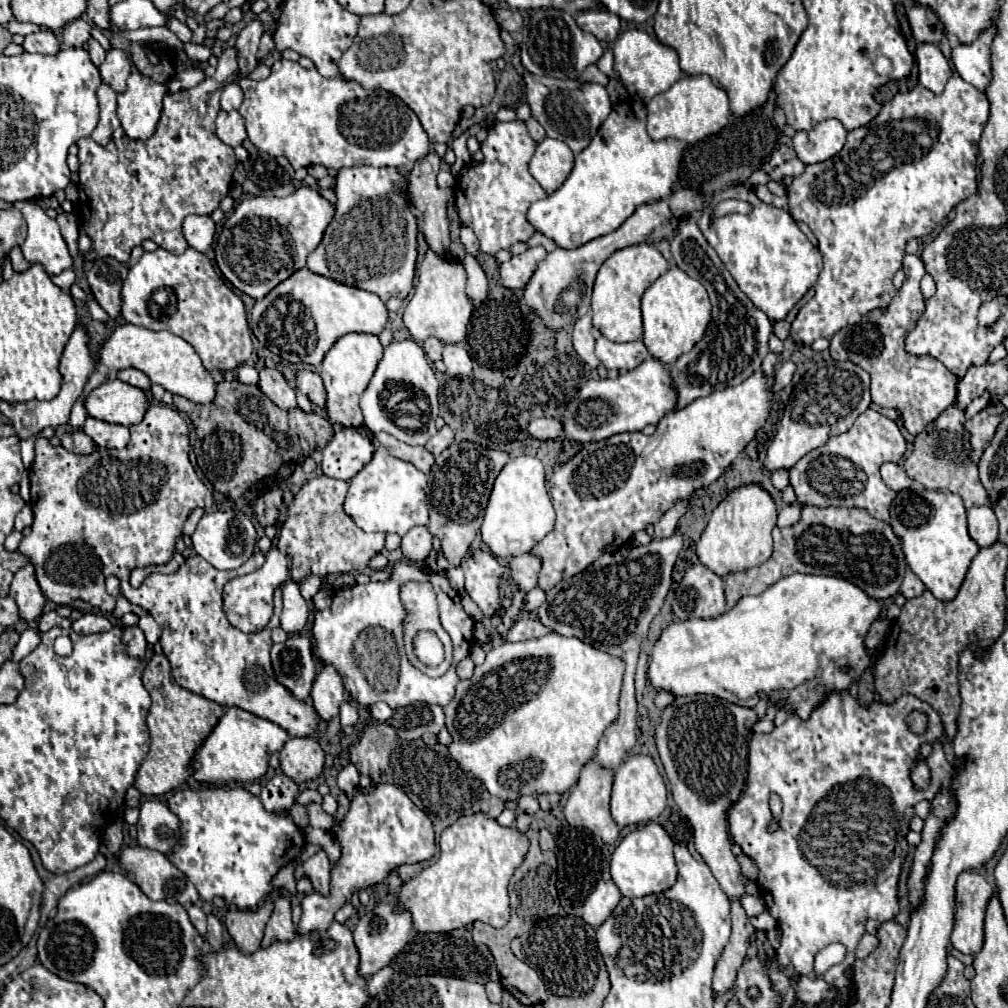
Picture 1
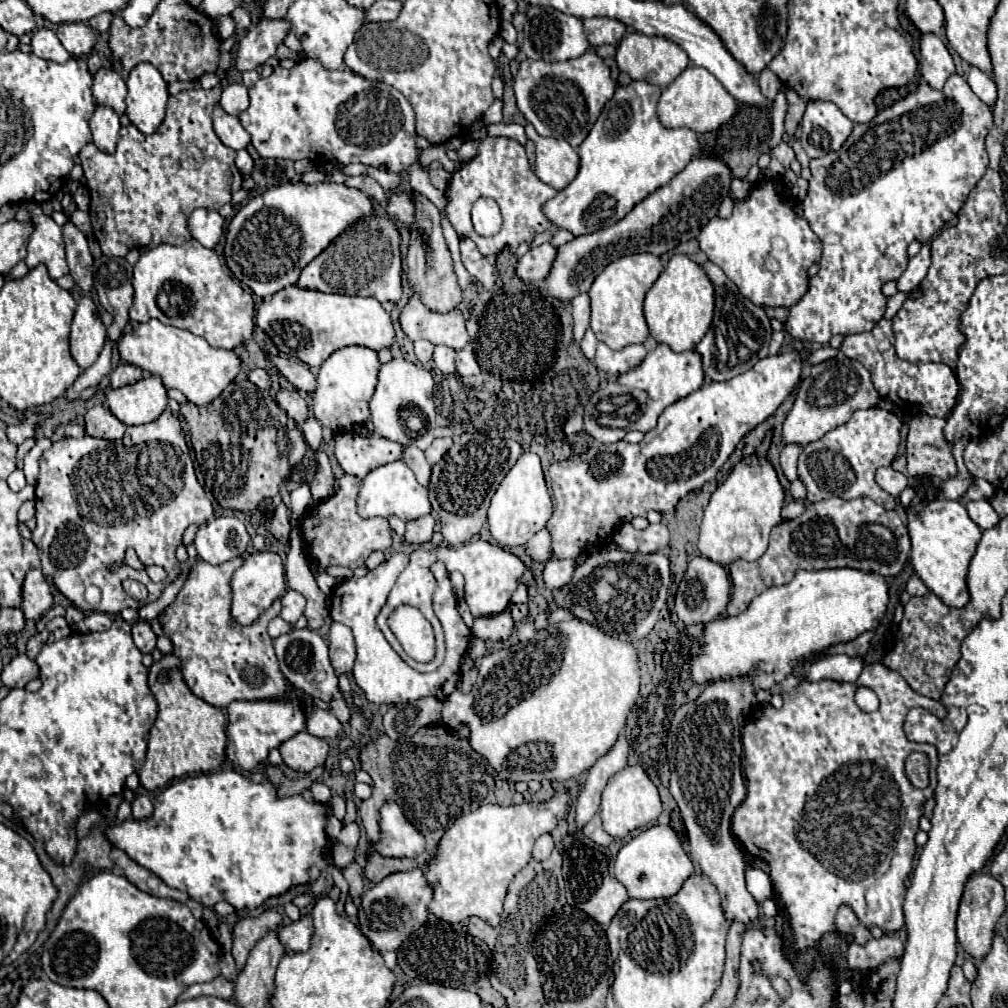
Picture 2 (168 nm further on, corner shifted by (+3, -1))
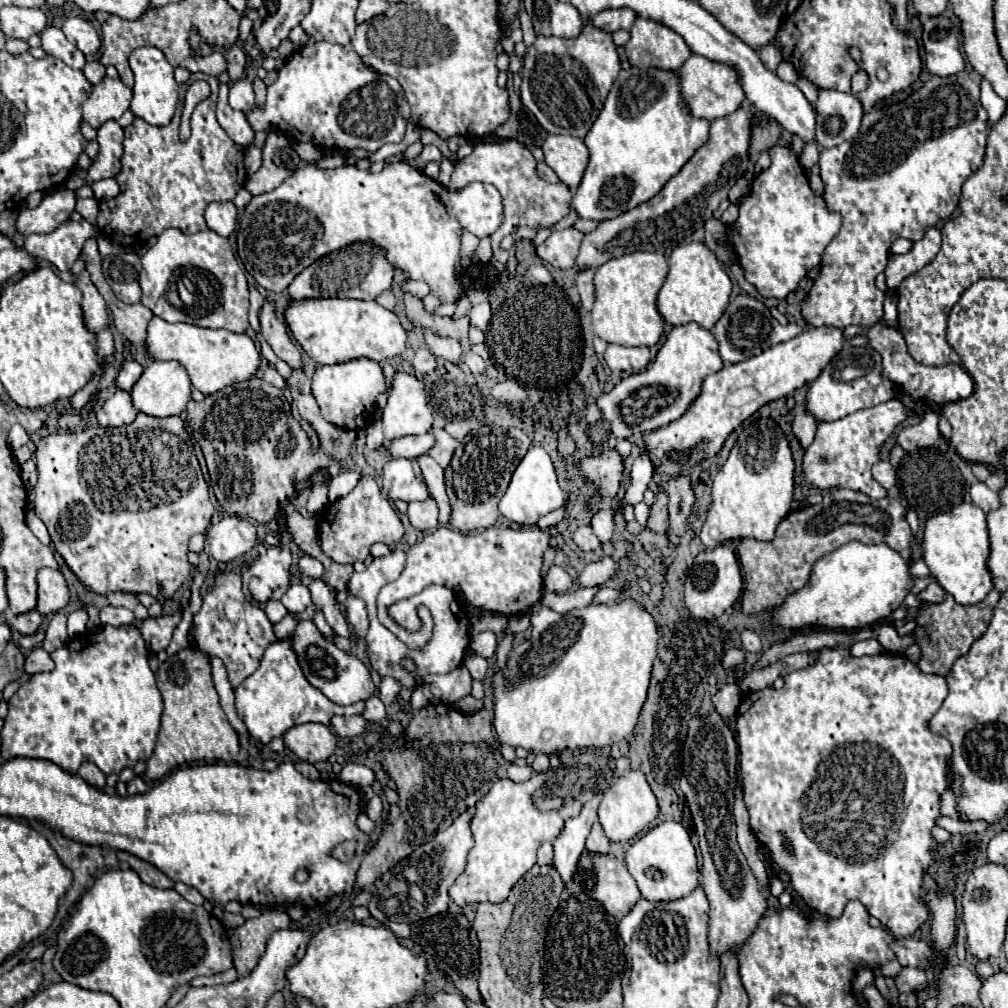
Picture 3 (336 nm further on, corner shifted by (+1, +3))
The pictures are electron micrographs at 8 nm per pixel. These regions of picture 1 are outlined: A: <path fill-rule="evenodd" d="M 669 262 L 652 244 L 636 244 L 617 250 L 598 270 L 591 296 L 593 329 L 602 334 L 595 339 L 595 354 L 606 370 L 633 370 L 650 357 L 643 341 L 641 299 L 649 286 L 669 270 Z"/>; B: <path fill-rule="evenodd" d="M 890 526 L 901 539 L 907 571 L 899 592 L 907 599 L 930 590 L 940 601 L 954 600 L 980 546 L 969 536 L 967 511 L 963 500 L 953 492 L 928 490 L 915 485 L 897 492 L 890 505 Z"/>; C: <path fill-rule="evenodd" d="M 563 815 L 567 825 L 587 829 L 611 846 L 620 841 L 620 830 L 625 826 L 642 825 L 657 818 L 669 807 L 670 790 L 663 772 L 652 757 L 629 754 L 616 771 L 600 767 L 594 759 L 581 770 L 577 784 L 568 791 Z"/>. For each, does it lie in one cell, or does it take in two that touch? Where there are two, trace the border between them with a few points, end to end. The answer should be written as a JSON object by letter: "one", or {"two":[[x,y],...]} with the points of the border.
{"A":{"two":[[602,336],[604,335],[611,341],[618,342],[635,339],[642,340]]},"B":{"two":[[908,569],[919,579],[927,589]]},"C":{"two":[[613,771],[609,811],[611,818],[621,828]]}}

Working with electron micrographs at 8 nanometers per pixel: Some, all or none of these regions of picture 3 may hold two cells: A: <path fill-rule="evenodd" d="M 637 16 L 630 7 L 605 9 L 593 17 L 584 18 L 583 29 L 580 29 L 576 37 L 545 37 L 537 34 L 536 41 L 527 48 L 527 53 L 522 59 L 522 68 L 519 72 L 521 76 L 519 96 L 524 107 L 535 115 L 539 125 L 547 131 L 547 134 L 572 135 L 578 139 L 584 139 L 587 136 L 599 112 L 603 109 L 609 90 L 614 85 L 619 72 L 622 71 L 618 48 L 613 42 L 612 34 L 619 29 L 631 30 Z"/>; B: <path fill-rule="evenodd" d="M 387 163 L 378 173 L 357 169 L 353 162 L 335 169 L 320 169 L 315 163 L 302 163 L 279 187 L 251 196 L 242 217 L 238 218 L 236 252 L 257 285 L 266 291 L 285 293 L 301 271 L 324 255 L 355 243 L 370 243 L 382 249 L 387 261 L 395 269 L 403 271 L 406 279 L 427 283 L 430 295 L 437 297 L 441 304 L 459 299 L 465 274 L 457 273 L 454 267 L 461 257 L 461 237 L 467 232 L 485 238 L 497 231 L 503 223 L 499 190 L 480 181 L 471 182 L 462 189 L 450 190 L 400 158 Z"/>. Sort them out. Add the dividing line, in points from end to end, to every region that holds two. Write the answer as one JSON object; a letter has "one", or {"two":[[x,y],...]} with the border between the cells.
{"A":{"two":[[590,18],[600,28],[612,33]]},"B":"one"}

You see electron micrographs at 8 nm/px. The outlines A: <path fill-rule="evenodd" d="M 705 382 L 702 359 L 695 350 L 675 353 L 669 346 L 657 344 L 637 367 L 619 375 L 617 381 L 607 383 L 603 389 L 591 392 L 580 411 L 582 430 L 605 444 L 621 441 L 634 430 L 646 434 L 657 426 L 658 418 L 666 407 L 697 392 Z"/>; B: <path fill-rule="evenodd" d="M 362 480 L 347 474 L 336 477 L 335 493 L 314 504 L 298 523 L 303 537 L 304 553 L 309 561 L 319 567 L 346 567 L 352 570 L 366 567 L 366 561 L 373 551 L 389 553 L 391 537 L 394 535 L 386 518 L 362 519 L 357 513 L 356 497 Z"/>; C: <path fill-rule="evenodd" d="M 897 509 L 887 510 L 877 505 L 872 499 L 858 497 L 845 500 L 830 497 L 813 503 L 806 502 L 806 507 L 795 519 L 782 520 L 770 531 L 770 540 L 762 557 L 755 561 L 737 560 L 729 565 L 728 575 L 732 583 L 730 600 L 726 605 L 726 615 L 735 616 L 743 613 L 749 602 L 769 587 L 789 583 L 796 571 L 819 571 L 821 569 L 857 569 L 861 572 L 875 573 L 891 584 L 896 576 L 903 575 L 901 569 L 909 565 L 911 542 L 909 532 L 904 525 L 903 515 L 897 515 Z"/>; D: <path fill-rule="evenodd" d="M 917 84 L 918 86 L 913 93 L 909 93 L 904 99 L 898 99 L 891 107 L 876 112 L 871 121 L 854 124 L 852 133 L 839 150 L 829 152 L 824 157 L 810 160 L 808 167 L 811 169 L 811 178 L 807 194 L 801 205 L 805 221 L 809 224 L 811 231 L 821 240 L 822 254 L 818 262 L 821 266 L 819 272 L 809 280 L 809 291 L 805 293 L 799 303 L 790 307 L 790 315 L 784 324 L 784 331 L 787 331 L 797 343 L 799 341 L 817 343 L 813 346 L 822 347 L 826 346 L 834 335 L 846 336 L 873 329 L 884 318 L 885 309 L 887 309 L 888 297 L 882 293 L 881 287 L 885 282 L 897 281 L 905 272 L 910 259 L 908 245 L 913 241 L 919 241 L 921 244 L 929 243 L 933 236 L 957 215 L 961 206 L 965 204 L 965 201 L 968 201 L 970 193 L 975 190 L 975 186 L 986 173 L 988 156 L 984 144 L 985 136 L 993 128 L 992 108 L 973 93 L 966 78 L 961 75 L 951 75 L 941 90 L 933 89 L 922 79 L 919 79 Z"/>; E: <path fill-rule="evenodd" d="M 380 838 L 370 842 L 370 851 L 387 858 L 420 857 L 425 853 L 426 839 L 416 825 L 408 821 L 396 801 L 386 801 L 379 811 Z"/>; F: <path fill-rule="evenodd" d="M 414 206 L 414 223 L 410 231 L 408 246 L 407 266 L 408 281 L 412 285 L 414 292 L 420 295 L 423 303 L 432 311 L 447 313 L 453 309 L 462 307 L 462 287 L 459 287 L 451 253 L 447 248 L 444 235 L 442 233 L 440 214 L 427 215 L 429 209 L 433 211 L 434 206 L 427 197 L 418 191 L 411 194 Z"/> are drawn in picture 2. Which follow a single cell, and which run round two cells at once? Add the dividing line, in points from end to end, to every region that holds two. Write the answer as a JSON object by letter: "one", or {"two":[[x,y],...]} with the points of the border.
{"A":"one","B":"one","C":"one","D":"one","E":"one","F":"one"}

